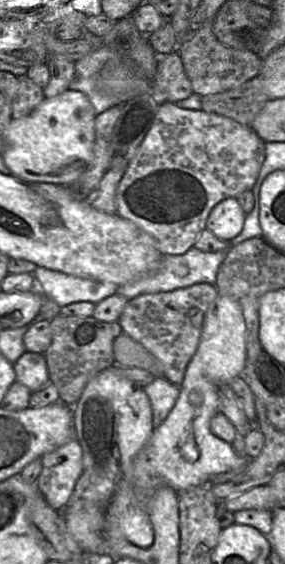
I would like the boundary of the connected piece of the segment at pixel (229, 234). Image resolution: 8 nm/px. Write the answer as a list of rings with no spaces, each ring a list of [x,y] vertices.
[[[236,198],[219,202],[210,212],[206,228],[223,241],[231,241],[238,236],[244,226],[246,213]]]

